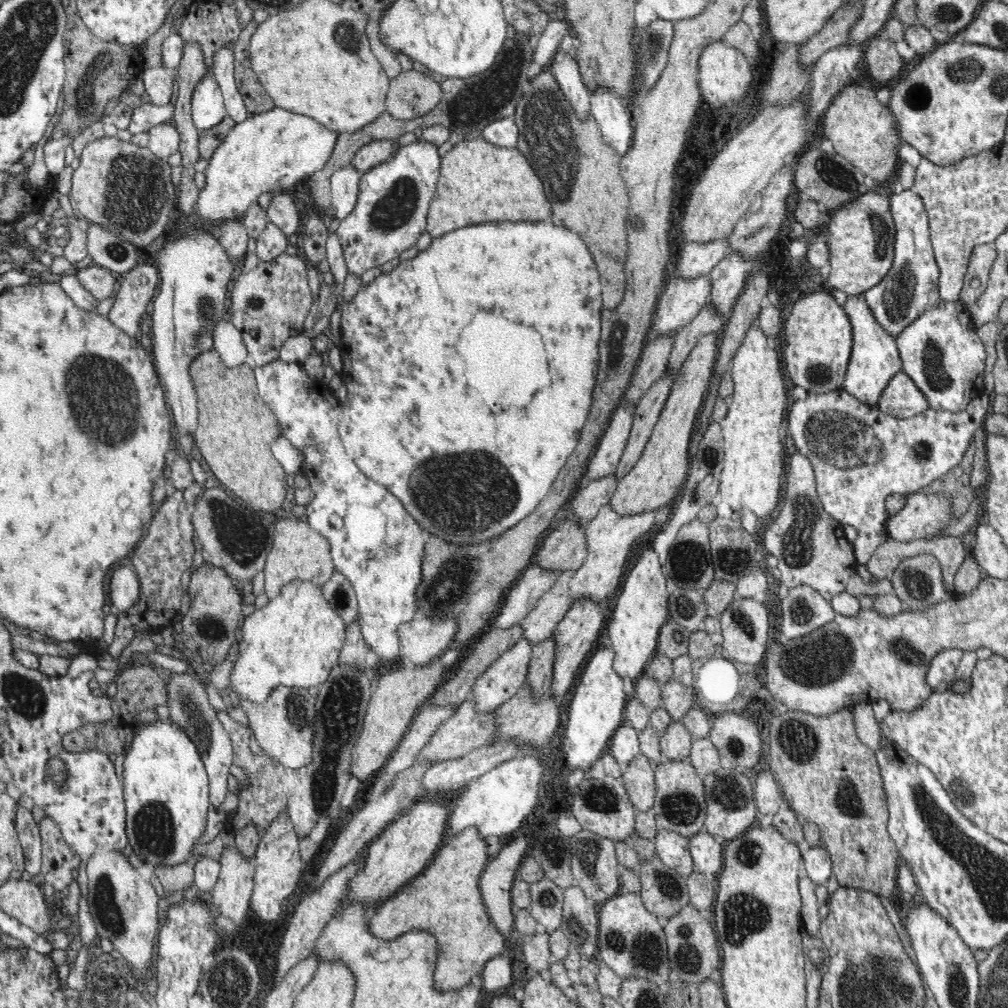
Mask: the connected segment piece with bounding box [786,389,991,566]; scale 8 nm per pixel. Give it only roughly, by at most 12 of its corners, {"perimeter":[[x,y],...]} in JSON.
{"perimeter":[[845,389],[786,420],[826,514],[867,566],[886,498],[957,468],[990,412],[899,418]]}

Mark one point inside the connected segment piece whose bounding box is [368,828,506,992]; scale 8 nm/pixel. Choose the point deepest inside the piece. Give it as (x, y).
(445, 899)

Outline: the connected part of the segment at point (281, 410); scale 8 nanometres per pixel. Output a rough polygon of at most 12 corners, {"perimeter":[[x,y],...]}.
{"perimeter":[[302,364],[254,371],[315,492],[309,525],[357,594],[379,670],[423,612],[426,536],[352,462]]}

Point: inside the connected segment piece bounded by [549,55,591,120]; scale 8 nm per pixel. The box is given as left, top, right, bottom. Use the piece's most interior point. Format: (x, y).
(567, 73)

